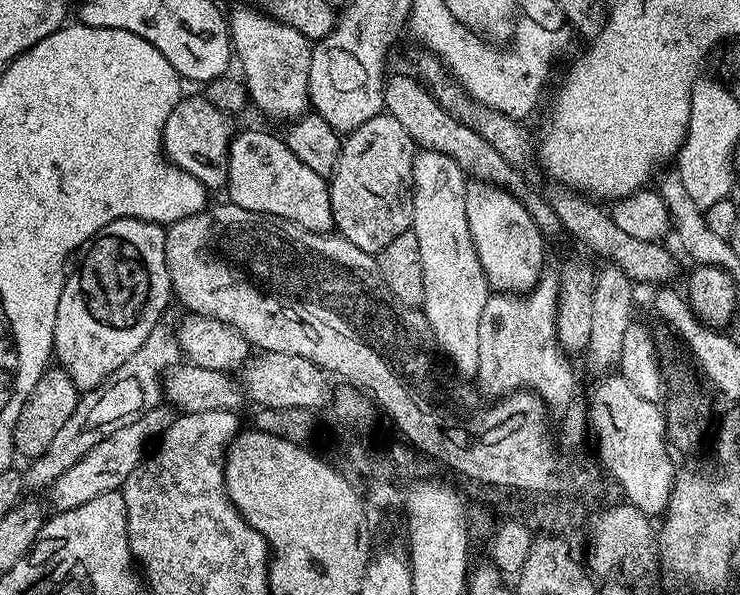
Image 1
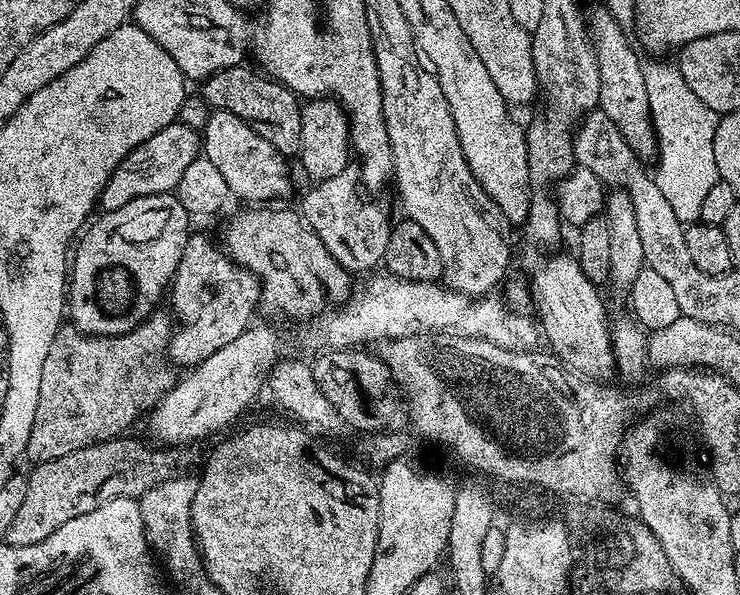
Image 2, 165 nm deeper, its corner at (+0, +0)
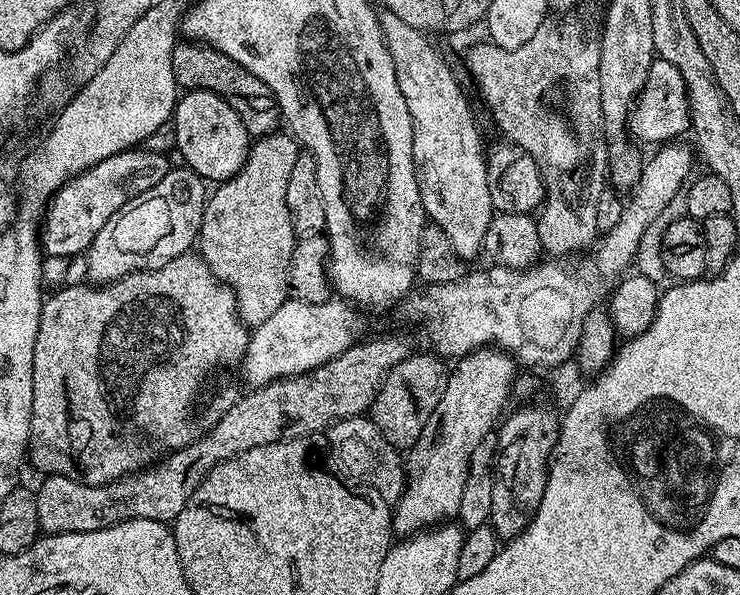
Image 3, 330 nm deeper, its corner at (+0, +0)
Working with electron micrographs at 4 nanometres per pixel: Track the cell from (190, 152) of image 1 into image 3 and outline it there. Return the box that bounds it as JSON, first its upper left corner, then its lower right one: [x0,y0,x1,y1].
[38,146,170,258]

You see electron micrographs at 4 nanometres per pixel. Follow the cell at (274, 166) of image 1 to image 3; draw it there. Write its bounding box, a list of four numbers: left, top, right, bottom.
[170,88,250,182]

